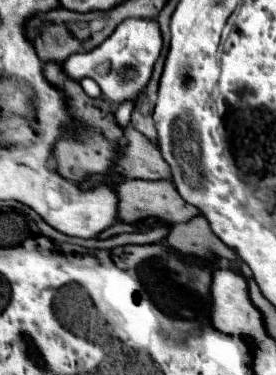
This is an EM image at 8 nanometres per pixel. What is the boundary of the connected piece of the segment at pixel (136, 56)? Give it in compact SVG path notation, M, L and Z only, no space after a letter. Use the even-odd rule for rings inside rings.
M127 18L115 28L115 32L99 48L95 48L93 52L73 54L61 66L65 74L73 80L93 78L99 84L101 96L107 102L121 104L125 100L135 100L143 92L143 88L151 78L155 60L159 58L161 46L163 46L163 38L157 20Z

